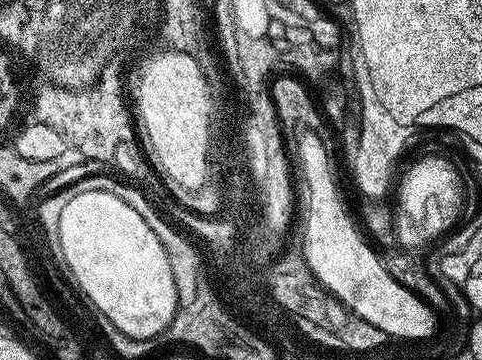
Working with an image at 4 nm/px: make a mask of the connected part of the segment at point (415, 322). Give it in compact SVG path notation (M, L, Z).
M304 133L296 145L296 153L300 156L300 173L304 176L304 193L308 198L304 201L304 245L302 252L309 271L316 276L316 281L323 289L333 293L351 313L356 313L366 323L374 323L374 327L384 331L398 341L427 342L437 336L437 310L430 306L418 294L398 283L384 266L381 254L378 255L364 242L362 234L356 230L344 201L340 198L340 189L336 186L336 177L332 174L332 161L328 158L328 149L322 138L314 133Z

